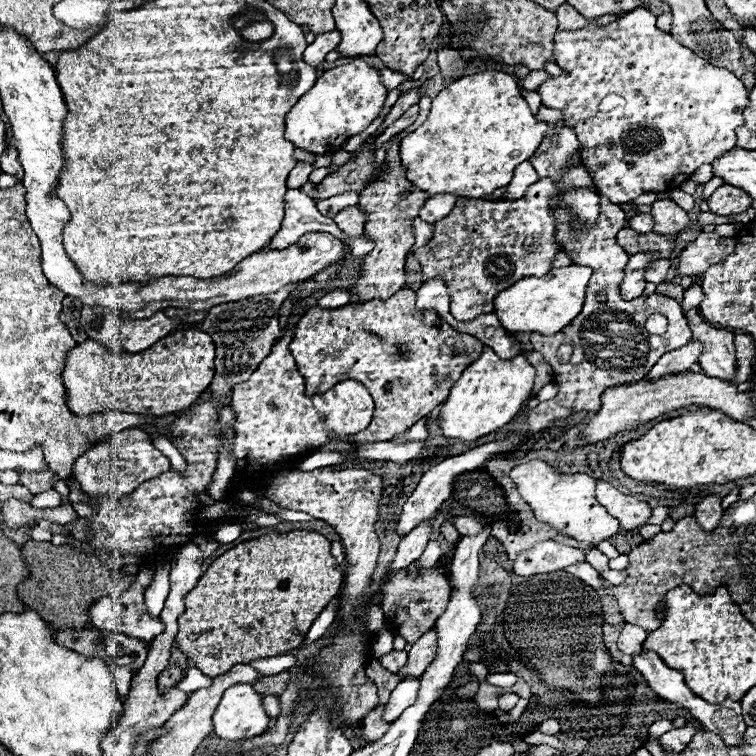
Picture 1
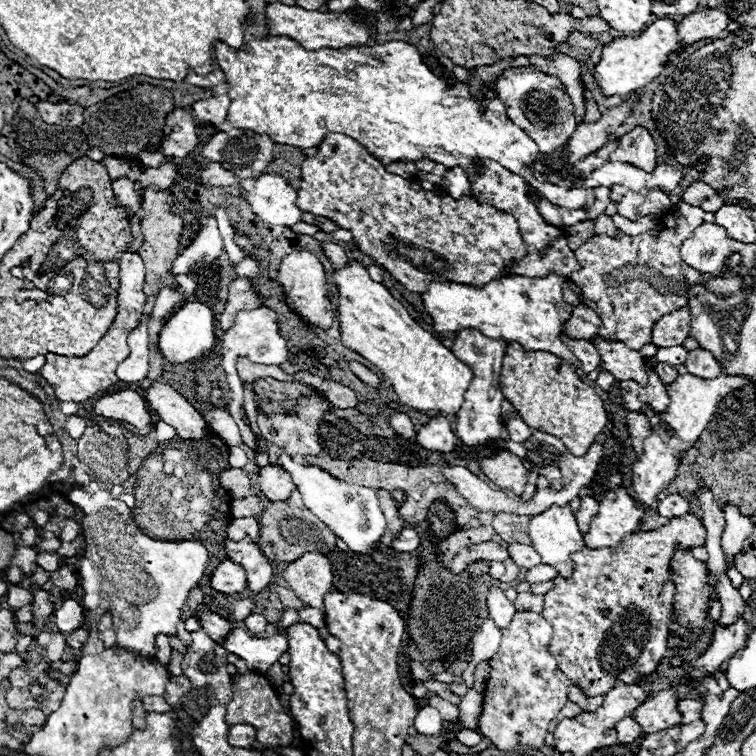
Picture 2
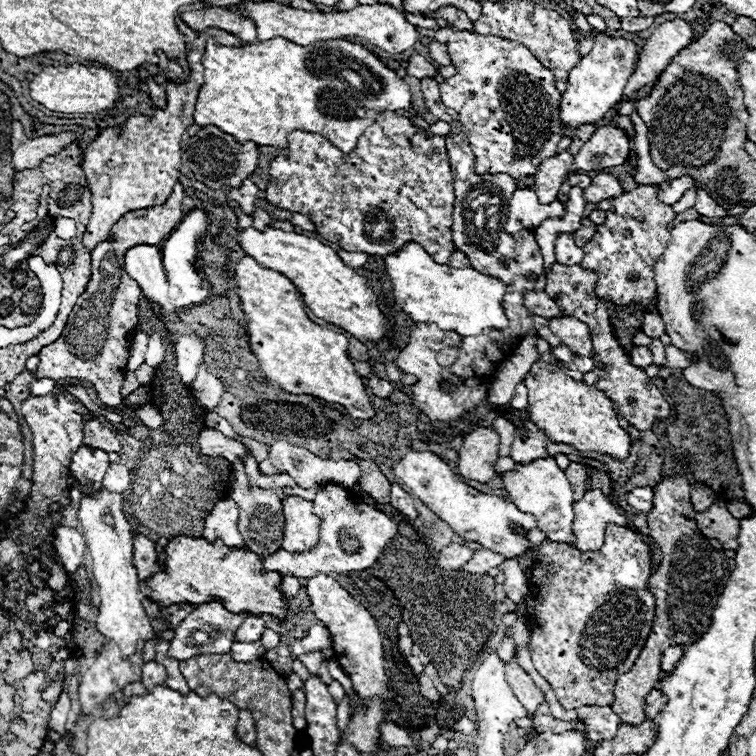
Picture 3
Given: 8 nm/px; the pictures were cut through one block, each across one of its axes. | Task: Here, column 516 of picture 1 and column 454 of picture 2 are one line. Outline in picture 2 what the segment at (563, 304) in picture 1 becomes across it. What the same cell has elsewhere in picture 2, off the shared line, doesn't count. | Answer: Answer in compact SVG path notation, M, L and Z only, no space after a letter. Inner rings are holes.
M550 270L546 278L526 278L510 276L496 278L484 288L474 288L458 282L430 282L428 290L422 294L422 304L432 316L436 332L460 332L474 328L488 338L502 338L506 342L518 342L524 350L542 350L558 354L568 364L580 368L580 360L558 340L562 332L562 318L556 304L562 302L564 276Z

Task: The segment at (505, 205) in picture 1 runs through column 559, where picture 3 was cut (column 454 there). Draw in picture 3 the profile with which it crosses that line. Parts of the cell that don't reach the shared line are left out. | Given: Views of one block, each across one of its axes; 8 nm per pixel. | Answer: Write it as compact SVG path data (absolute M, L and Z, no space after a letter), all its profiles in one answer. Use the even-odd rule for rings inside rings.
M384 112L358 140L354 152L344 154L330 140L312 132L292 132L290 146L270 164L270 184L266 200L278 208L306 214L322 238L338 244L346 252L366 252L372 256L396 254L402 244L416 242L438 264L448 264L456 250L452 242L452 206L454 206L454 180L448 164L446 142L440 136L426 138L416 132L412 122L396 112Z

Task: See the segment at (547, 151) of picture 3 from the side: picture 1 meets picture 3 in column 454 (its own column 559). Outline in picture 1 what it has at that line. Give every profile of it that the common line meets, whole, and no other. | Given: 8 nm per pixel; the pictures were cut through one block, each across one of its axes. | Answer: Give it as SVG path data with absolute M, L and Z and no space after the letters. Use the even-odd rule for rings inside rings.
M636 8L636 10L628 12L626 16L614 20L614 22L610 22L606 26L586 24L580 30L560 30L560 32L556 32L554 34L554 56L556 56L556 64L564 70L564 74L550 76L546 82L542 82L538 86L538 94L542 96L542 104L546 108L560 110L564 124L574 128L574 132L578 134L578 140L582 144L582 164L586 166L592 180L596 182L598 192L602 196L606 196L608 200L612 200L614 204L624 204L628 200L638 198L644 192L672 190L676 180L682 174L684 174L684 180L688 180L692 176L692 172L698 170L702 164L712 164L712 160L716 160L716 156L722 156L724 152L728 152L728 150L732 150L736 146L736 128L744 124L742 112L748 106L748 90L744 88L742 80L736 78L726 68L710 66L706 60L696 56L692 50L678 44L670 34L658 30L656 28L656 16L652 12L648 12L646 8Z

